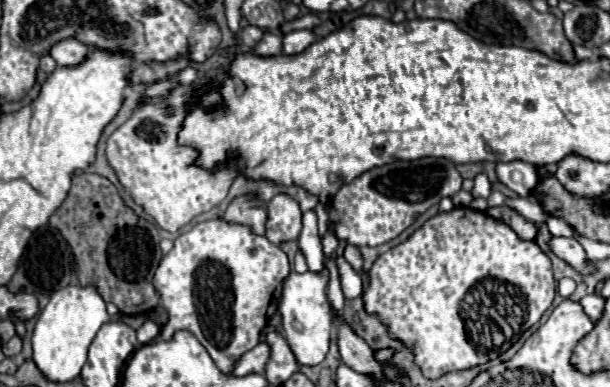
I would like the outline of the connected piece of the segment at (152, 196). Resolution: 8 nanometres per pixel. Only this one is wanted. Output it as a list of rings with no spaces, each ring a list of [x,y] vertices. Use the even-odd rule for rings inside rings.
[[[204,74],[192,84],[172,88],[170,102],[164,106],[152,102],[142,104],[106,142],[106,160],[114,168],[124,190],[156,220],[160,228],[168,232],[178,232],[198,214],[218,206],[236,180],[240,166],[240,158],[230,154],[224,162],[218,162],[214,170],[206,170],[196,164],[198,148],[178,144],[178,134],[190,106],[200,106],[204,110],[224,108],[218,78]],[[196,90],[202,90],[202,96],[192,96]]]

